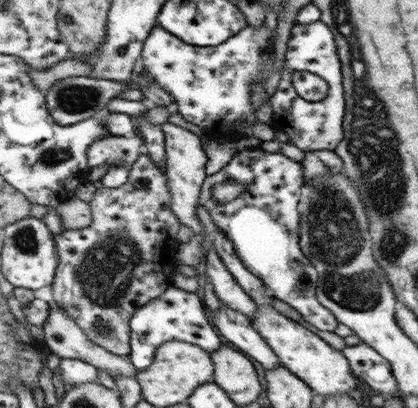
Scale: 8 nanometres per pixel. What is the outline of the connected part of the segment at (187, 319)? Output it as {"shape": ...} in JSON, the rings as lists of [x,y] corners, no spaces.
{"shape":[[[175,285],[169,287],[159,297],[148,301],[143,307],[138,307],[132,315],[129,322],[131,326],[130,355],[128,356],[130,363],[138,372],[143,372],[153,363],[157,349],[163,343],[173,340],[193,343],[207,353],[217,352],[222,344],[213,330],[214,327],[207,320],[208,314],[207,307],[195,292],[187,292]]]}

